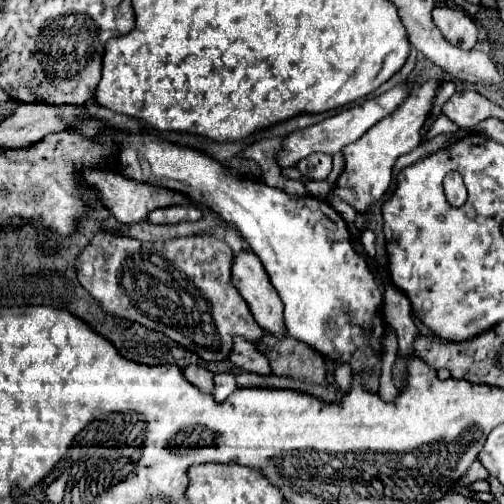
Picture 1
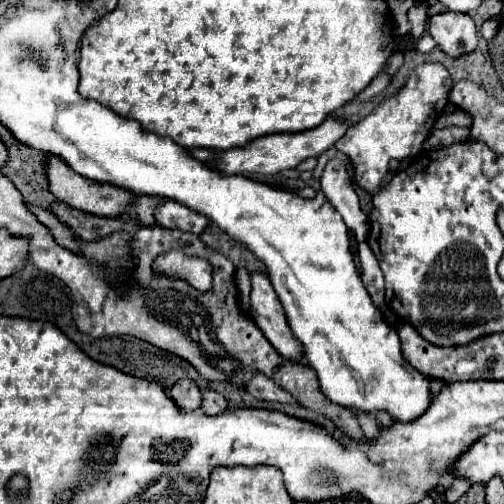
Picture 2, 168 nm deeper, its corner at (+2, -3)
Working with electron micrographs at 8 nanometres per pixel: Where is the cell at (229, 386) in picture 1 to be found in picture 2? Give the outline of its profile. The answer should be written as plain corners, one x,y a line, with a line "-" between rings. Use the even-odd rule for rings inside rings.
207,389
203,391
203,403
201,403
201,409
207,413
207,415
217,415
217,413
223,413
227,409
227,399
213,391
213,389

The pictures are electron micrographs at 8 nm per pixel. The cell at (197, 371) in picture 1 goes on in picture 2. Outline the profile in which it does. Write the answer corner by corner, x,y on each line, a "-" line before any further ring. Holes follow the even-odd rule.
181,379
179,383
175,383
171,387
169,395
185,411
201,407
201,391
199,391
199,387
197,387
197,383
193,379

